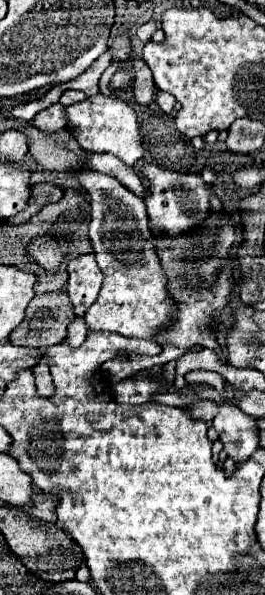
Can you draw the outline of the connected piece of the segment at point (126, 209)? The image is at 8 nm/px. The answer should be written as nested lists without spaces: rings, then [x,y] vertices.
[[[77,169],[73,177],[87,189],[91,197],[89,237],[99,269],[103,273],[103,287],[97,301],[87,309],[85,321],[89,329],[111,331],[123,337],[155,341],[161,329],[173,321],[177,303],[167,291],[167,277],[153,245],[155,237],[147,225],[147,211],[141,197],[125,189],[115,177],[91,169]]]

